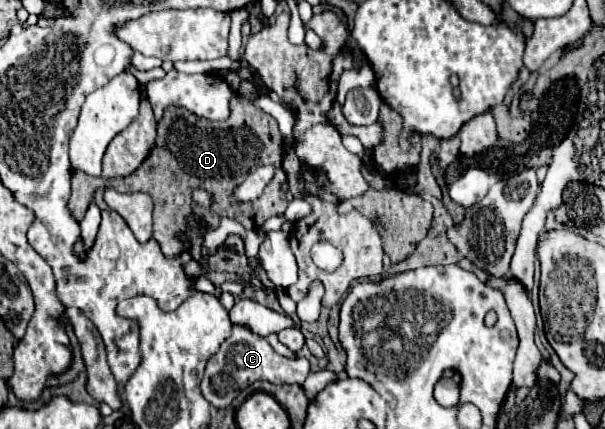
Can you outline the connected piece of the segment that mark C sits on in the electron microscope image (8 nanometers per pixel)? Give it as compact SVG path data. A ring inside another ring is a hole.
M242 324L232 326L232 334L220 344L220 350L208 360L204 378L202 378L202 394L214 408L226 408L236 398L238 390L266 380L272 384L302 384L308 376L310 364L306 358L286 358L274 352L264 336L254 334L250 328Z

